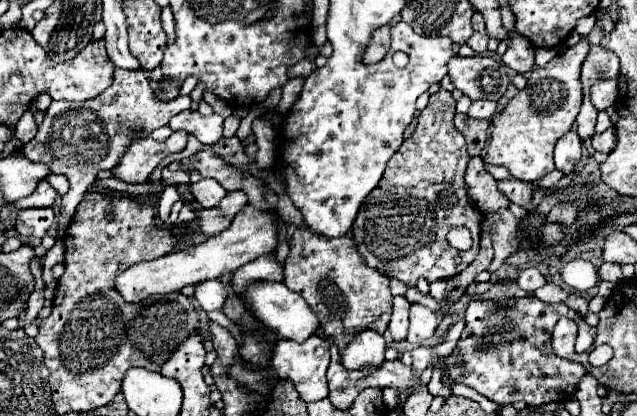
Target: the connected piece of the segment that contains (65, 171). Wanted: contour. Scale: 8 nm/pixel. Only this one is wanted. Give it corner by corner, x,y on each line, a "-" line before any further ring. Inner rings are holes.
115,68
113,84
97,98
83,102
55,100
45,112
43,122
31,142
23,146
23,154
31,162
43,162
51,168
51,174
63,174
69,180
71,190
63,196
63,218
59,220
59,236
65,234
65,224
73,218
83,194
97,180
101,170
115,170
131,142
151,134
155,128
165,126
171,116
191,106
189,96
177,96
169,102
161,102
151,88
151,82
143,70

